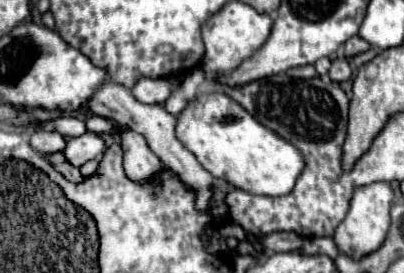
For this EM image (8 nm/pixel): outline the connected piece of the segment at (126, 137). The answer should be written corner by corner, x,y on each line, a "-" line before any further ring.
119,128
119,136
125,150
125,172
131,180
145,182
163,170
163,162
151,152
141,134

